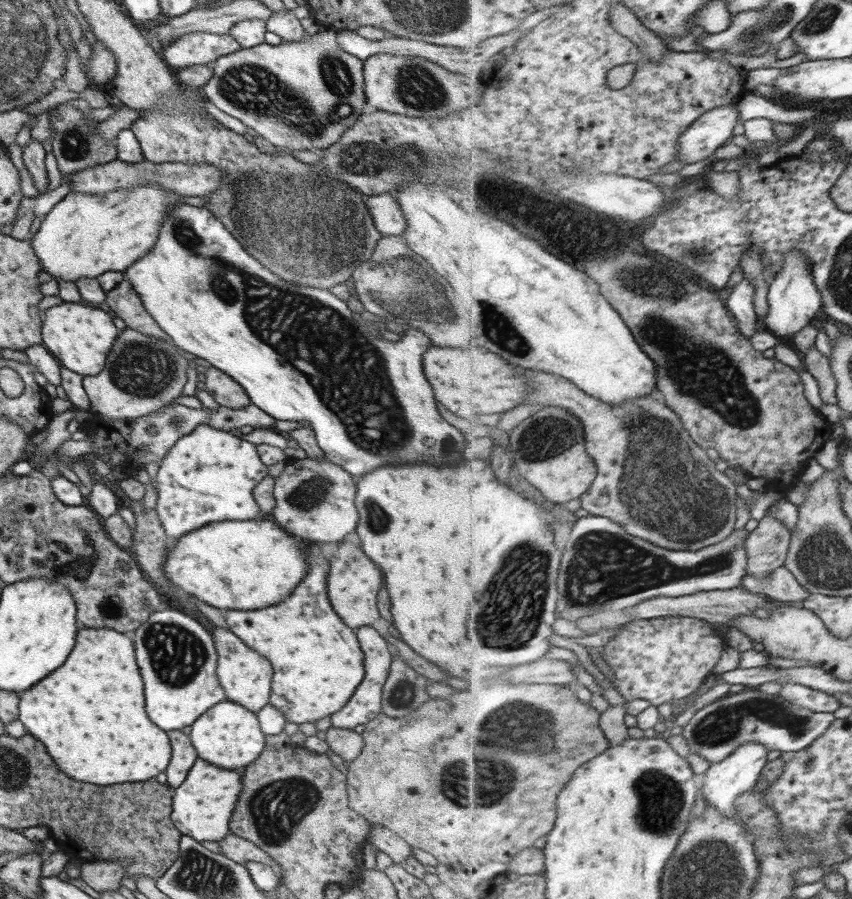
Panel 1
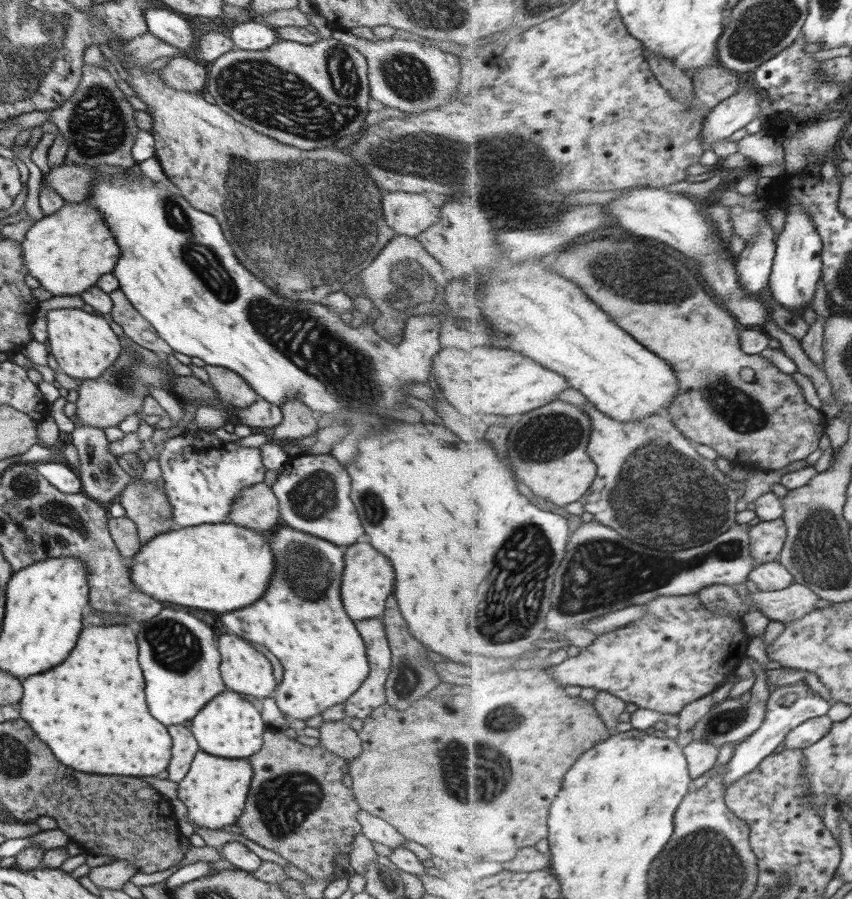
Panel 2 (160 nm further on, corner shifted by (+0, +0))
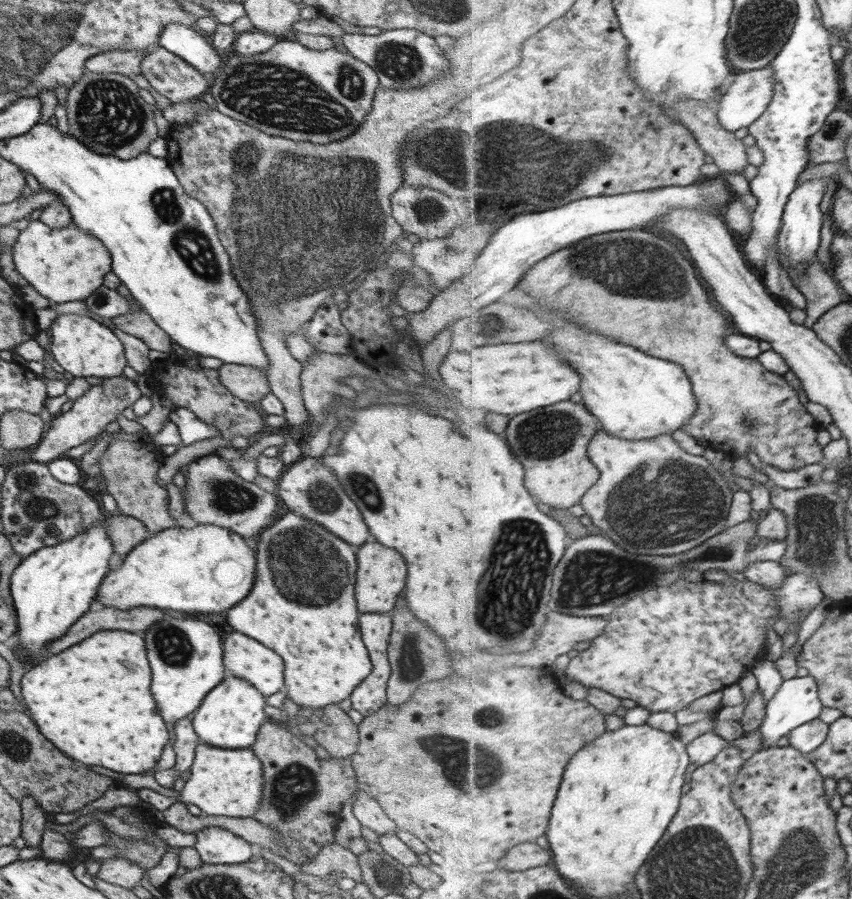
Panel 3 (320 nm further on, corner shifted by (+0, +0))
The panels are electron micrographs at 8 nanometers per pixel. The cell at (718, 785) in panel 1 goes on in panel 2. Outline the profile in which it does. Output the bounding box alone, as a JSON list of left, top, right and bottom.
[726,683,834,787]

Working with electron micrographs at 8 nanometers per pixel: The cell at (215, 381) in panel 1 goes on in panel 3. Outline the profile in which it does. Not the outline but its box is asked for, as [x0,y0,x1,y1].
[219,363,271,404]

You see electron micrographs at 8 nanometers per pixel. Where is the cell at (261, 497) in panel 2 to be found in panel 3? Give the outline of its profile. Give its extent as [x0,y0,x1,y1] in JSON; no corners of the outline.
[185,454,279,537]

